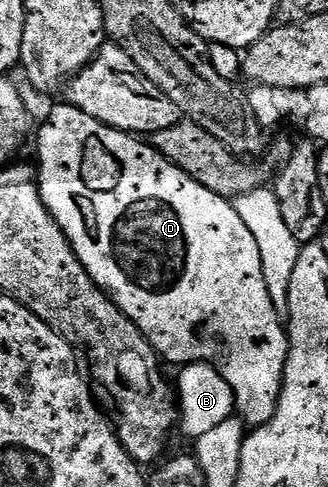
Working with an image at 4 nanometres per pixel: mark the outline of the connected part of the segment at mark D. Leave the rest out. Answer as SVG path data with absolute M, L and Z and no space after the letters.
M69 102L61 103L47 114L46 121L38 132L36 171L38 189L44 206L50 211L54 221L64 230L70 245L74 247L76 258L80 258L84 270L88 270L92 282L96 282L98 288L103 288L116 307L146 335L146 341L154 347L154 351L163 361L171 360L172 363L178 364L177 366L198 361L214 365L234 391L234 407L242 423L246 426L267 424L274 417L280 398L282 379L286 373L286 355L290 349L290 337L284 327L283 317L282 320L278 317L281 316L280 309L269 296L268 285L261 268L260 249L252 231L245 226L243 219L237 214L233 203L227 197L212 194L212 190L200 186L200 182L184 174L184 170L180 170L172 162L163 160L157 155L149 143L141 144L138 141L141 139L137 135L110 128L107 124L96 122L96 118L88 118L88 114L84 114Z

